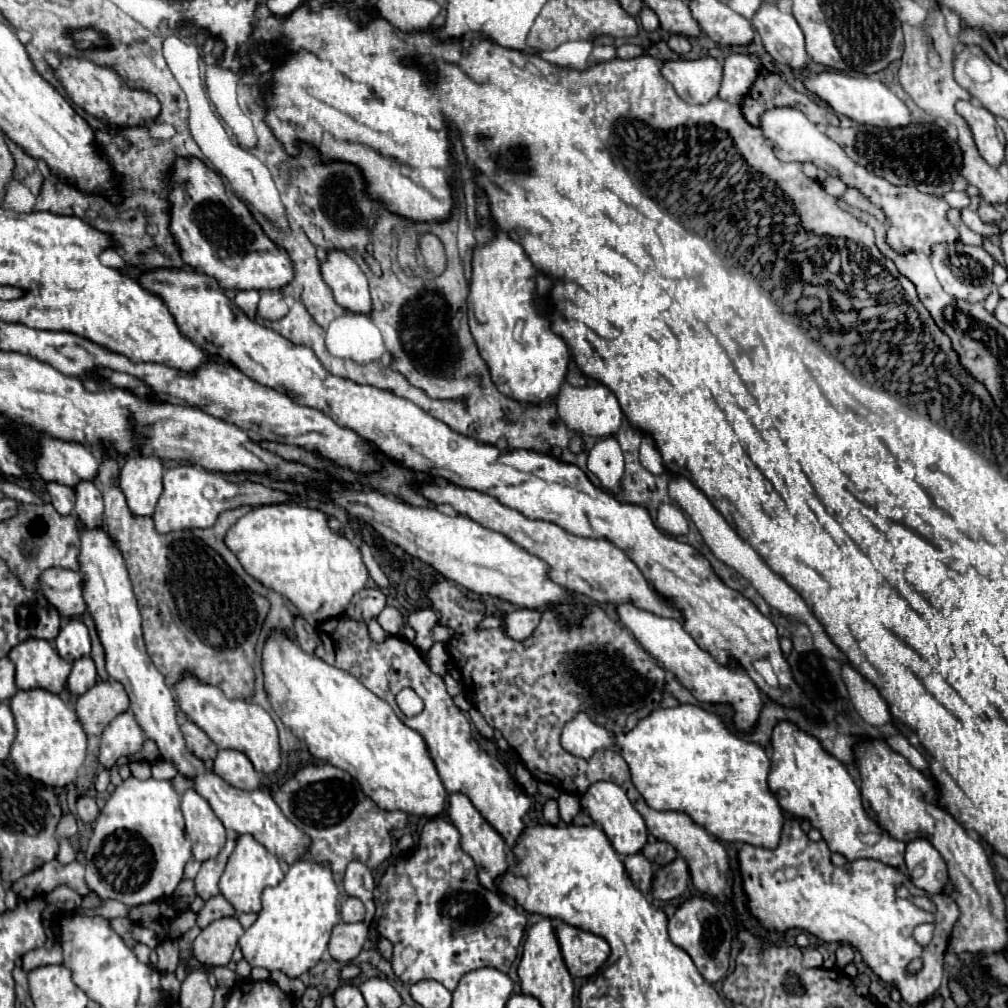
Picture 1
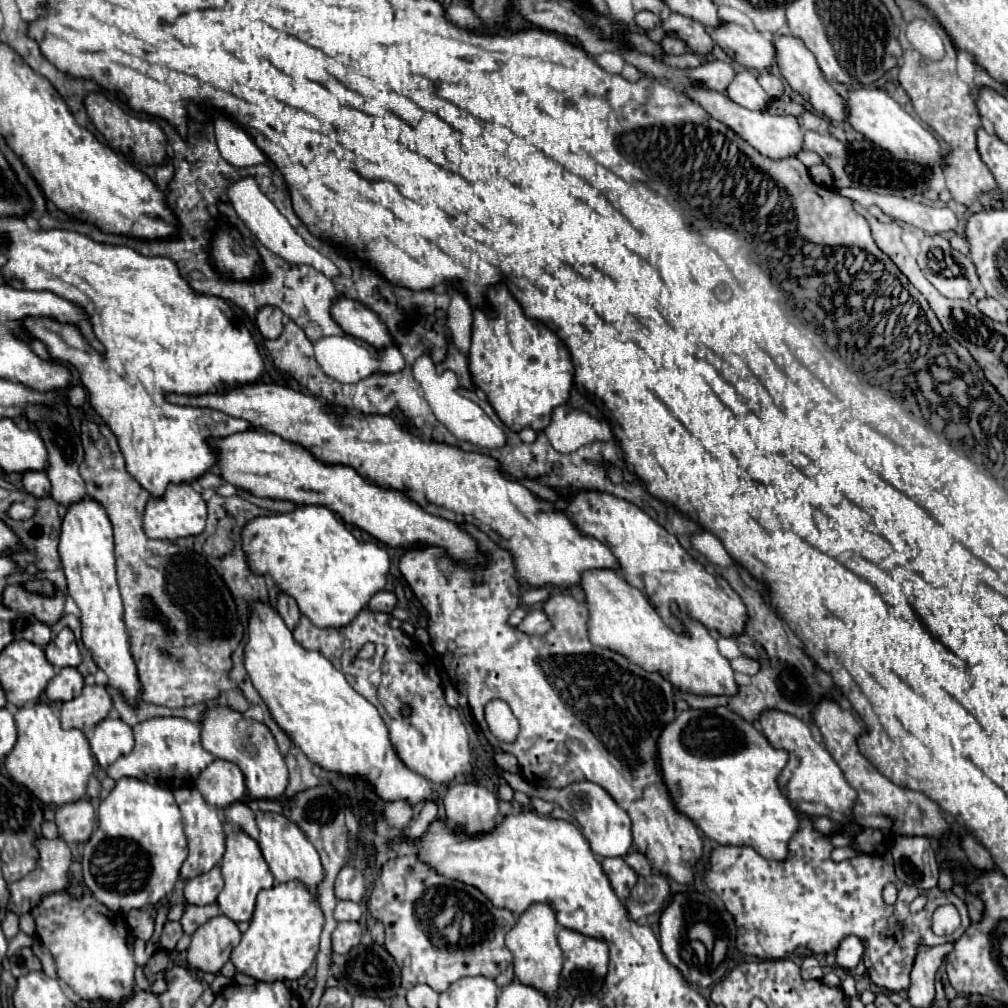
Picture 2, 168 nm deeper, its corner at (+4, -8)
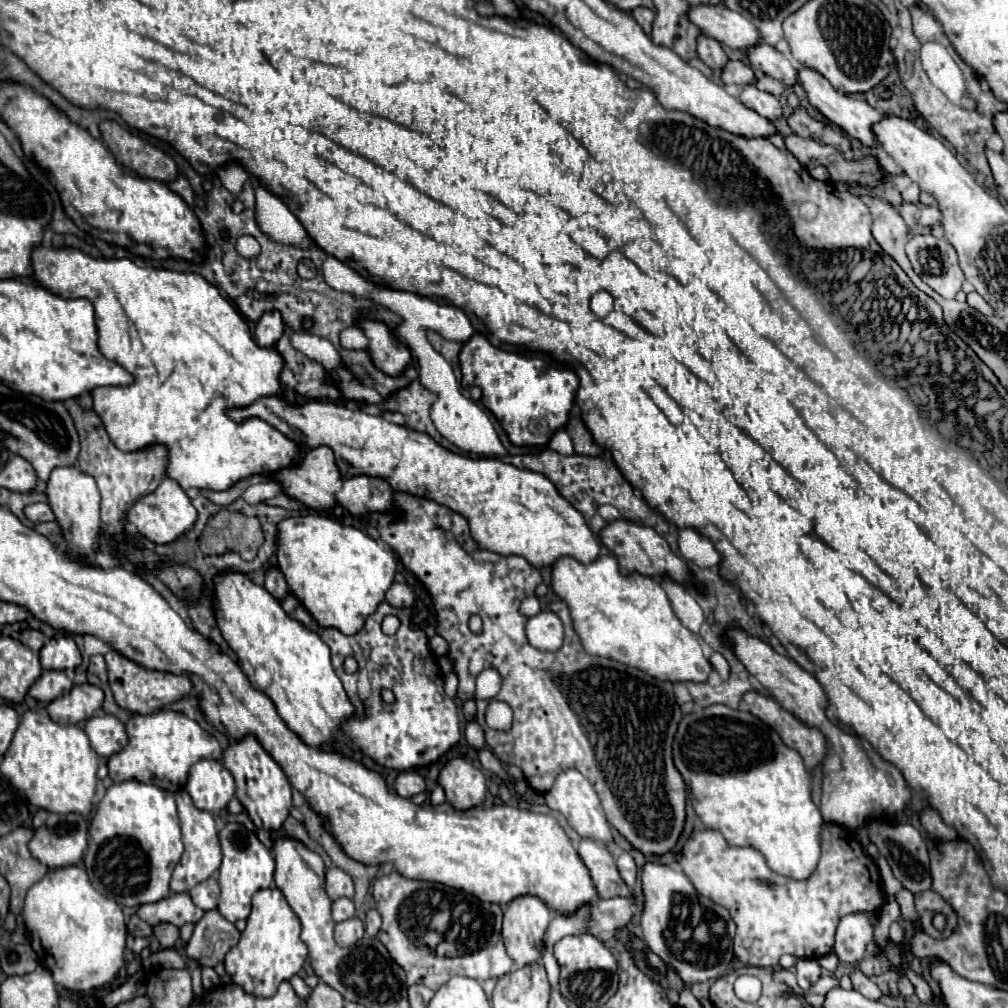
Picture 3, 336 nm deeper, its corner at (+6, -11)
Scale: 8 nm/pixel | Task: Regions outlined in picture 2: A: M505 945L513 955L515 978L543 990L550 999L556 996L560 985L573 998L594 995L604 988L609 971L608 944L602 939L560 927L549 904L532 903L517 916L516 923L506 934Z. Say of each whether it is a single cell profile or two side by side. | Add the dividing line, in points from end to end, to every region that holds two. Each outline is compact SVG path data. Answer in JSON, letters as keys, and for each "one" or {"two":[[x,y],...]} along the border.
{"A":{"two":[[560,927],[556,932],[556,940],[562,955],[558,979],[560,984]]}}

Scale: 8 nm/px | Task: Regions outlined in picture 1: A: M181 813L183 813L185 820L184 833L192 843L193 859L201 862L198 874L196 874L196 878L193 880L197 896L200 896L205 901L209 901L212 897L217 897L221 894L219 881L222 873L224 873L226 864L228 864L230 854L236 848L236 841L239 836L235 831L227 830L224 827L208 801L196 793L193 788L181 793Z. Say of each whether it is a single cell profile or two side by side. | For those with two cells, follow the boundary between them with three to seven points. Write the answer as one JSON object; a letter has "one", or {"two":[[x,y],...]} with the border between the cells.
{"A":{"two":[[227,830],[225,843],[219,852],[214,857],[207,858],[201,862]]}}

